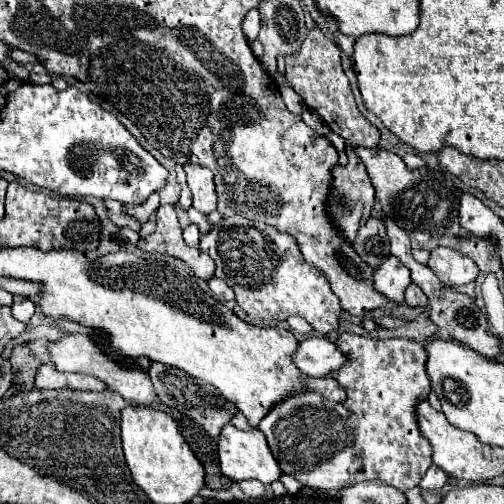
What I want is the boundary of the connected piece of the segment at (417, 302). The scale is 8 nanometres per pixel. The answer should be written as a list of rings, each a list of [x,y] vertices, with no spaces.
[[[410,284],[406,288],[406,304],[408,306],[426,306],[426,294],[416,286],[416,284]]]

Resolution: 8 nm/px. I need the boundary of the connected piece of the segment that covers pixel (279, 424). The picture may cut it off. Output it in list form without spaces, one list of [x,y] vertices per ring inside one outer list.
[[[340,334],[336,344],[348,356],[348,364],[328,376],[342,384],[348,398],[342,404],[336,404],[324,400],[320,392],[298,392],[296,396],[276,404],[258,428],[266,434],[268,446],[282,472],[296,476],[296,480],[308,488],[338,490],[358,482],[380,480],[400,492],[406,492],[412,488],[412,436],[420,432],[416,424],[416,404],[426,400],[430,392],[430,380],[426,374],[426,344],[404,338],[380,340],[356,334]]]

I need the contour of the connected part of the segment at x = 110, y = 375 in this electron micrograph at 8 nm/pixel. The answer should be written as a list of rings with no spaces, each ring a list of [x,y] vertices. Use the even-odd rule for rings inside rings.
[[[66,334],[60,340],[54,340],[48,344],[48,352],[50,352],[50,362],[54,364],[54,368],[58,372],[82,372],[82,374],[92,374],[98,380],[102,380],[110,390],[118,392],[122,398],[134,402],[134,404],[152,404],[158,400],[158,396],[154,394],[154,386],[150,382],[150,376],[144,370],[138,368],[124,368],[120,364],[116,364],[114,360],[110,360],[92,340],[88,334]]]

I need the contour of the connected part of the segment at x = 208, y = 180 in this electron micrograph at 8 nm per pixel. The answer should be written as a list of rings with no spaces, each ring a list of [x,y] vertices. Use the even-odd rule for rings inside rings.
[[[186,164],[186,182],[192,190],[192,198],[194,198],[194,208],[210,214],[216,210],[218,206],[218,198],[216,198],[216,190],[214,190],[214,178],[212,172],[204,166],[196,166],[196,164]]]

